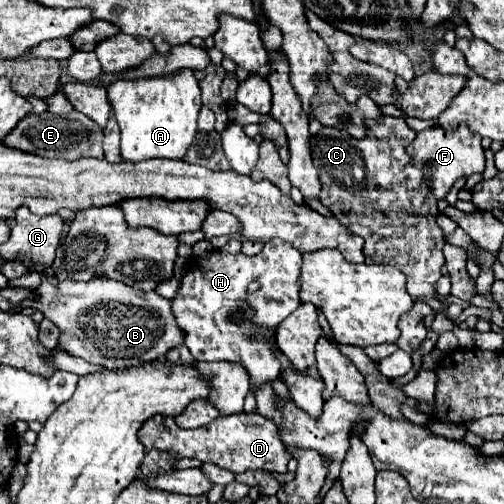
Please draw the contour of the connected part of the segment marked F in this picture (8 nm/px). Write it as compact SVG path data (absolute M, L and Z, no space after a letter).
M466 125L453 132L446 132L442 127L432 127L426 131L416 133L416 139L408 145L408 155L412 157L414 165L420 167L432 183L432 193L436 199L444 199L450 187L460 177L470 177L474 173L484 171L484 149L481 144L482 137L471 133Z

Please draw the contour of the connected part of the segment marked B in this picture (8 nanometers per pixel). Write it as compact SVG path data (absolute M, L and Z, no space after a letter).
M46 277L34 293L38 297L22 301L12 313L20 313L26 307L40 311L60 329L60 351L82 357L92 365L102 365L104 369L128 369L158 361L164 359L172 347L184 343L184 333L174 321L170 301L156 291L142 293L140 289L130 289L130 285L108 277L94 277L86 283Z

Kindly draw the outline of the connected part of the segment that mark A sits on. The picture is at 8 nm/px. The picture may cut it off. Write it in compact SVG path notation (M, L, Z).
M184 69L180 73L174 73L172 77L144 77L134 81L114 81L108 87L108 97L114 107L116 121L120 125L120 155L122 161L134 163L144 159L178 159L182 161L186 155L186 149L192 145L194 135L198 133L198 113L202 107L200 101L200 87L192 71Z

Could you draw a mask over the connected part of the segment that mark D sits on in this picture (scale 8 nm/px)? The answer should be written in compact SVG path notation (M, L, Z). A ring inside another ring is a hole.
M238 413L228 417L218 417L210 425L200 429L170 429L172 445L168 451L178 457L200 459L202 463L214 463L218 467L230 469L234 473L244 473L248 469L266 469L276 473L286 473L286 465L292 459L290 451L282 445L274 421L258 413Z

